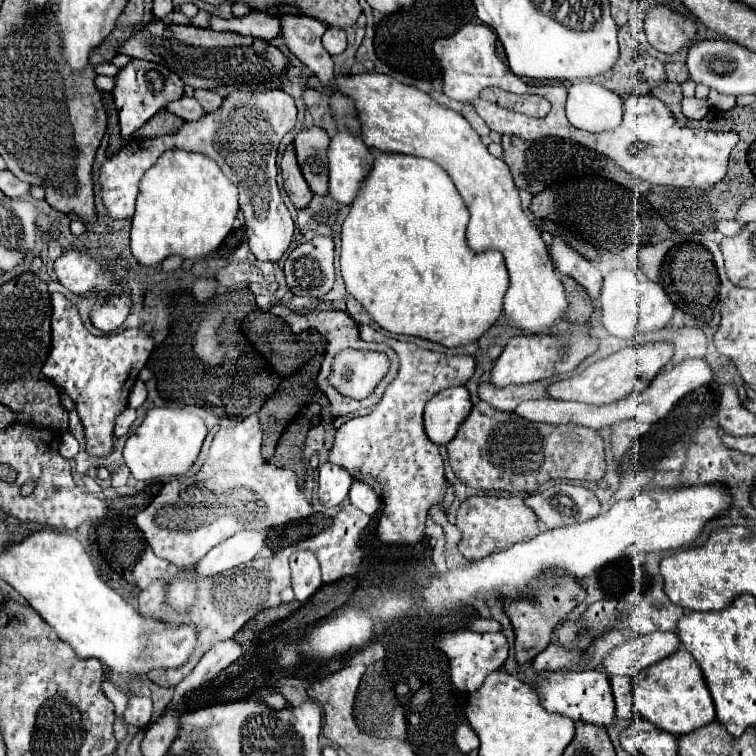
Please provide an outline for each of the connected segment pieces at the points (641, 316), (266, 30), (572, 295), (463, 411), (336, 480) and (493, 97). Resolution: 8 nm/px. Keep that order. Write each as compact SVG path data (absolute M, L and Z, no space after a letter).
M617 269L605 275L601 289L601 323L603 327L619 339L635 339L637 335L659 331L669 325L675 313L675 305L655 281L649 281L639 269Z
M251 11L245 17L233 17L233 19L221 19L221 17L211 17L211 27L215 31L231 31L239 35L251 35L259 37L263 41L271 41L279 37L279 19L265 15L261 11Z
M561 277L561 283L565 287L565 297L569 299L569 309L567 309L567 315L565 319L573 321L573 323L585 323L585 319L589 319L593 315L593 303L587 295L587 291L577 283L573 281L571 277Z
M451 387L437 393L425 407L425 433L437 445L447 445L457 427L469 417L471 411L469 391L465 387Z
M325 463L319 469L319 503L325 507L337 507L349 493L353 477L333 463Z
M487 89L485 97L495 105L525 113L529 117L545 117L551 109L549 101L539 95L515 95L515 93L505 93L501 89Z

